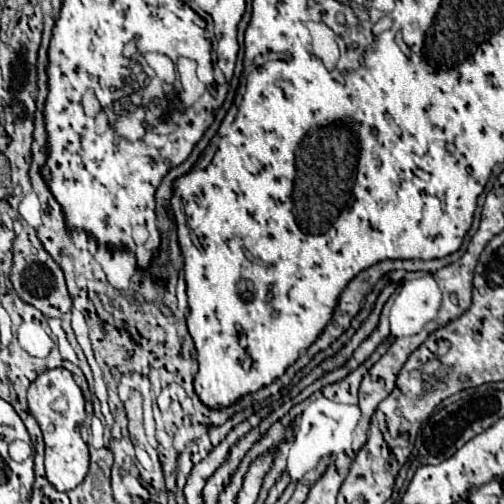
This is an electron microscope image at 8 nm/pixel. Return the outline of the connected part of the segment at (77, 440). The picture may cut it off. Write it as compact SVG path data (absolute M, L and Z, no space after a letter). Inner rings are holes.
M57 367L57 369L47 369L43 371L29 387L27 391L27 401L29 401L29 411L39 423L45 439L45 471L49 483L59 489L59 491L69 491L75 489L87 475L89 471L89 451L87 443L83 441L79 427L85 421L85 401L81 395L79 385L75 383L71 371ZM63 397L63 403L67 405L61 411L53 409L53 401Z

